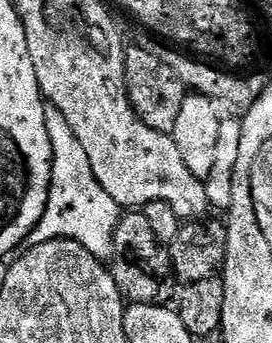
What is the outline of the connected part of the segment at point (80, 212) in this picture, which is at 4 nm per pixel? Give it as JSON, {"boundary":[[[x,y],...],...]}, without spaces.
{"boundary":[[[64,119],[58,120],[58,125],[57,122],[50,124],[49,134],[53,144],[53,178],[49,184],[49,202],[35,230],[36,240],[38,242],[54,239],[78,241],[96,257],[108,258],[108,253],[112,254],[115,249],[113,236],[117,230],[117,223],[123,216],[122,206],[117,205],[115,199],[111,195],[107,195],[107,191],[103,191],[103,187],[93,174],[91,163],[87,159],[87,151],[83,151],[83,143],[79,143],[79,139],[75,139],[71,127]]]}

